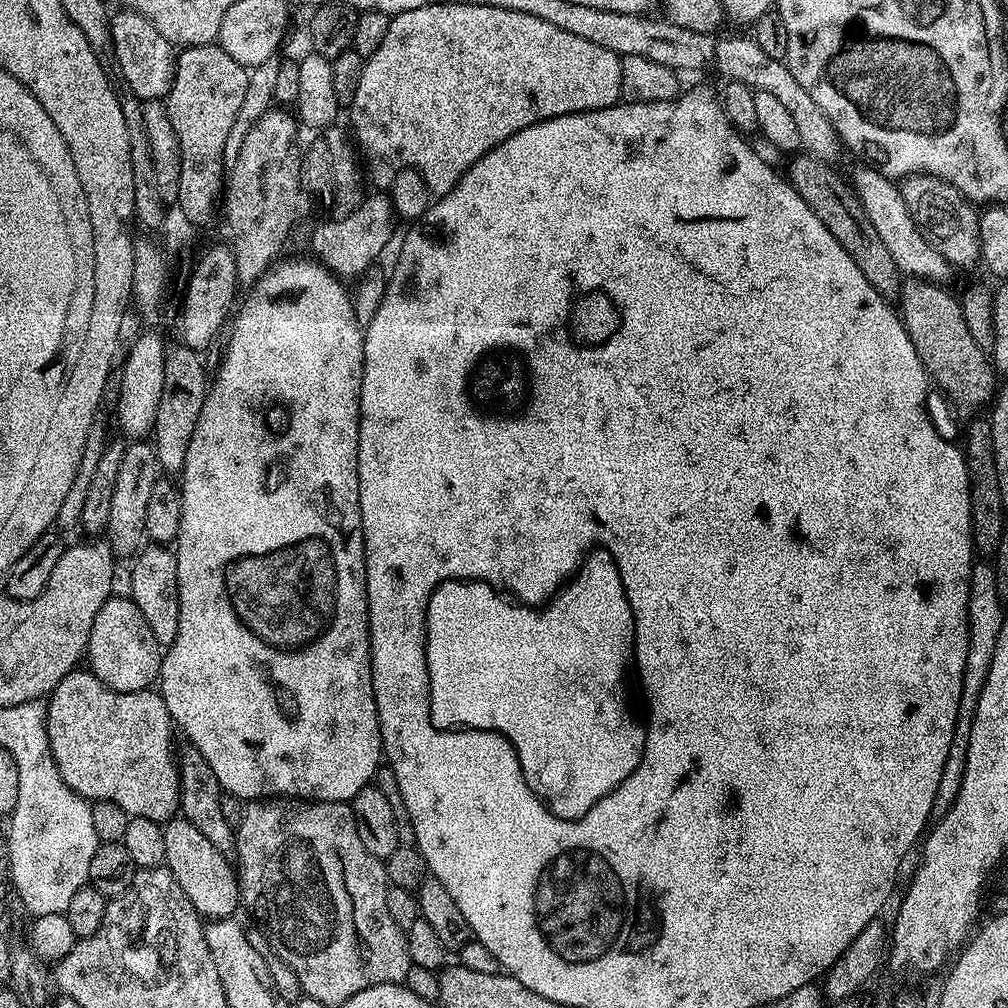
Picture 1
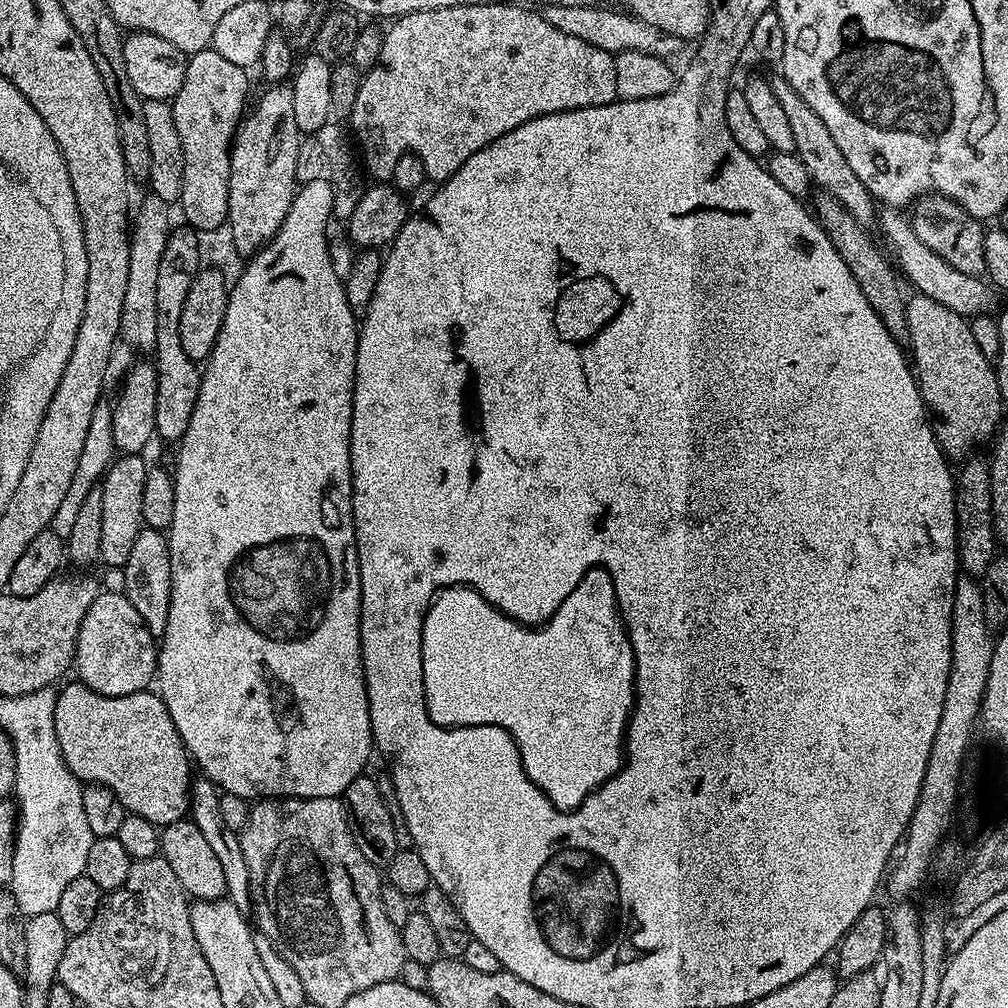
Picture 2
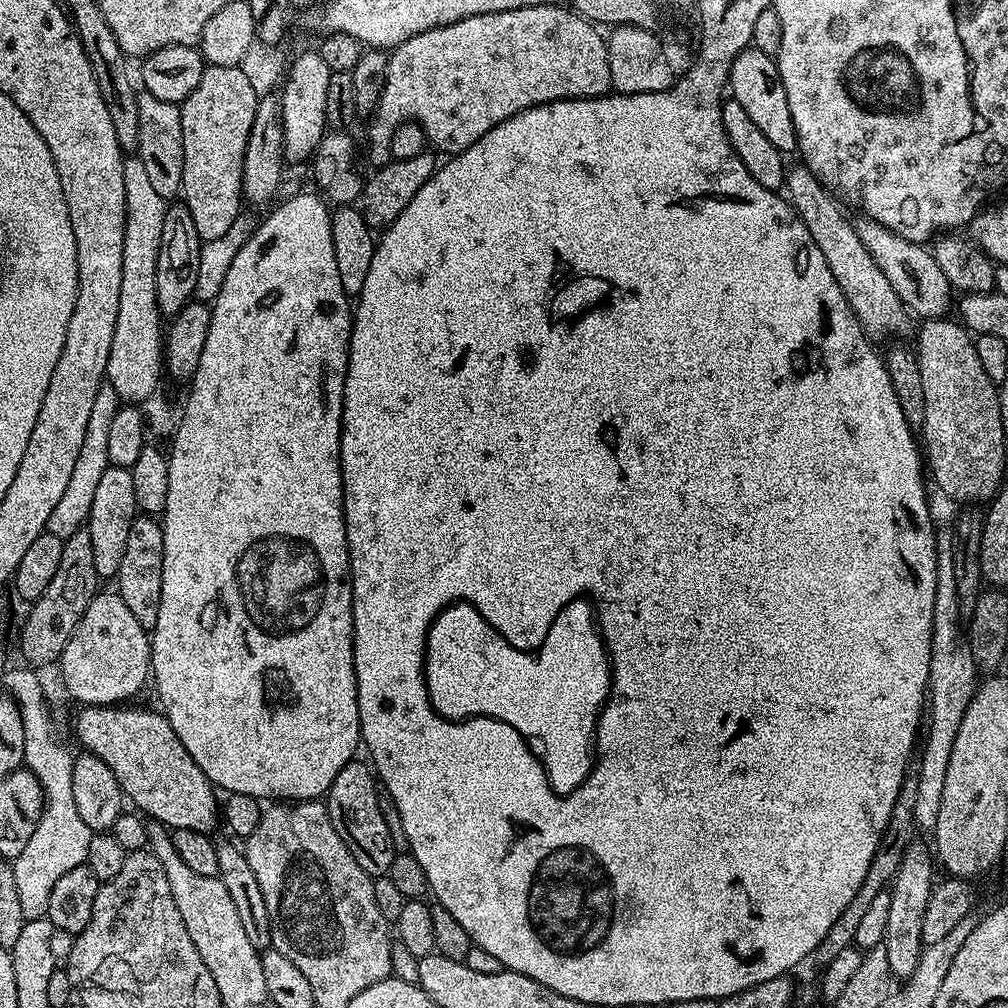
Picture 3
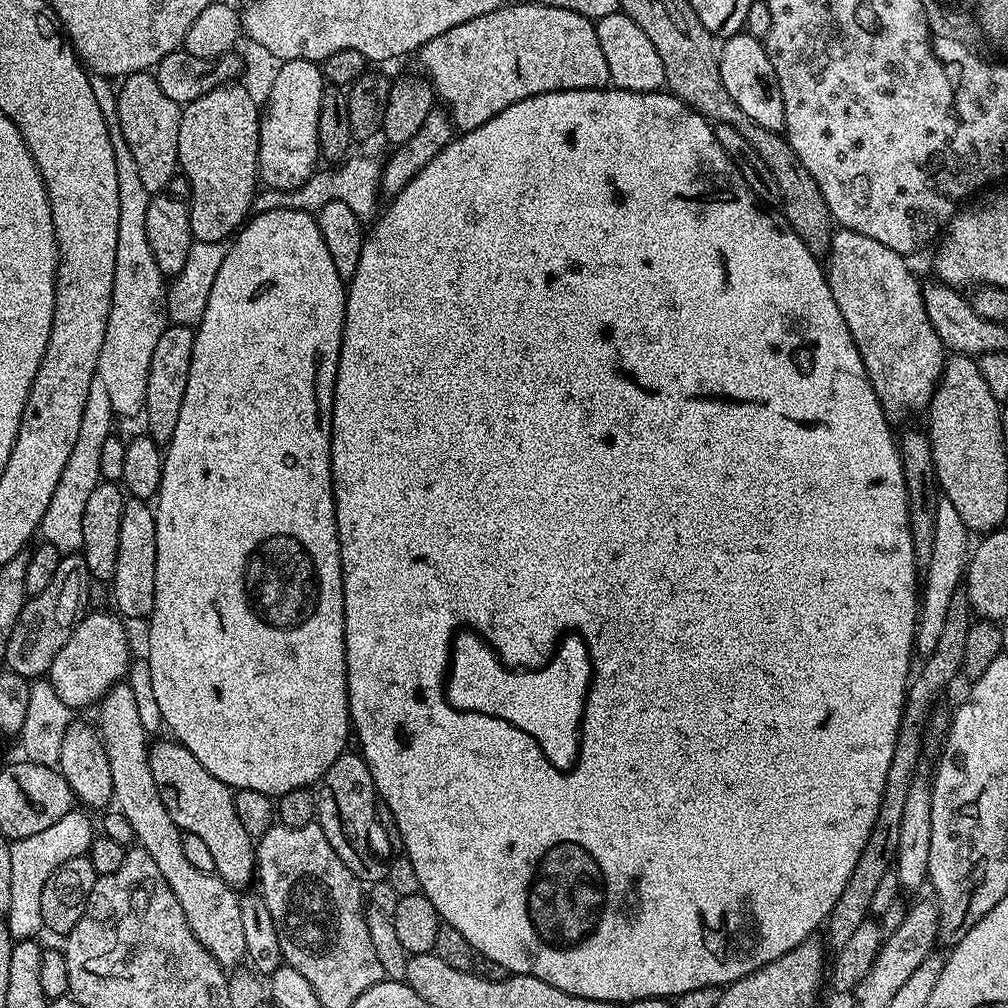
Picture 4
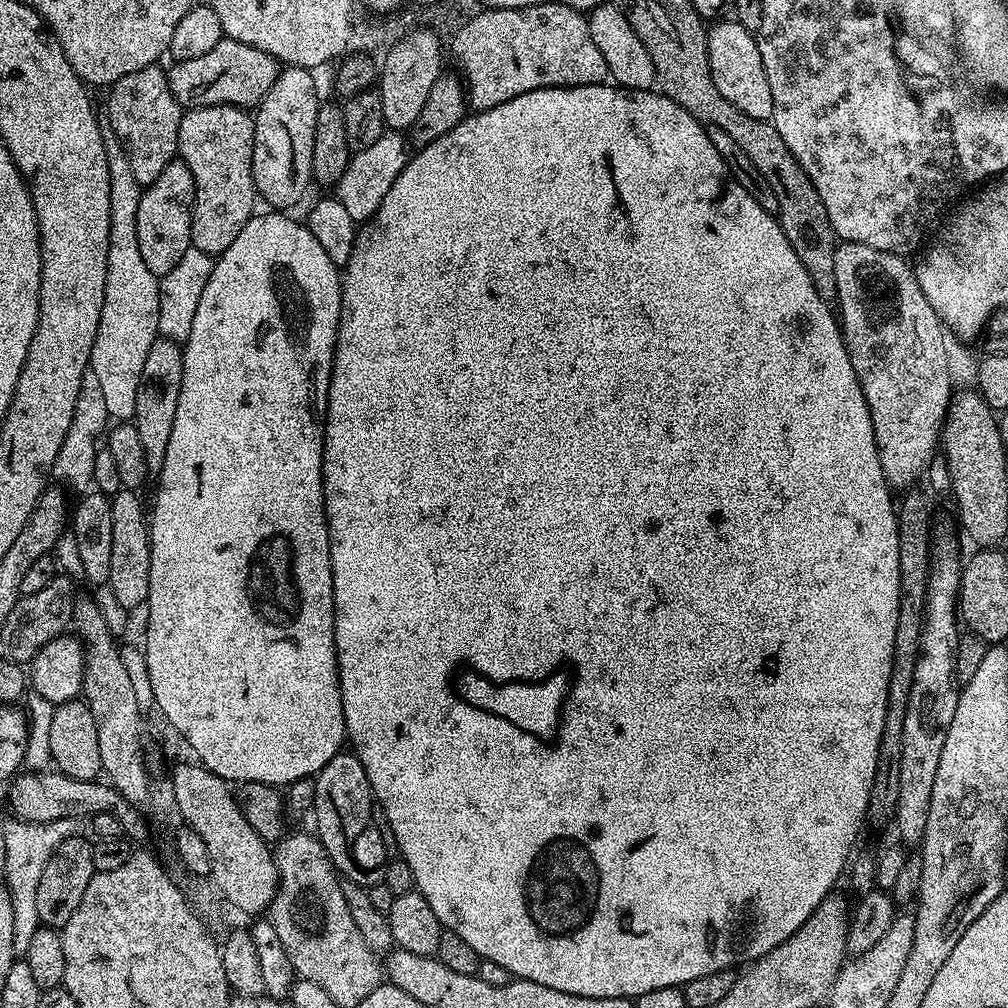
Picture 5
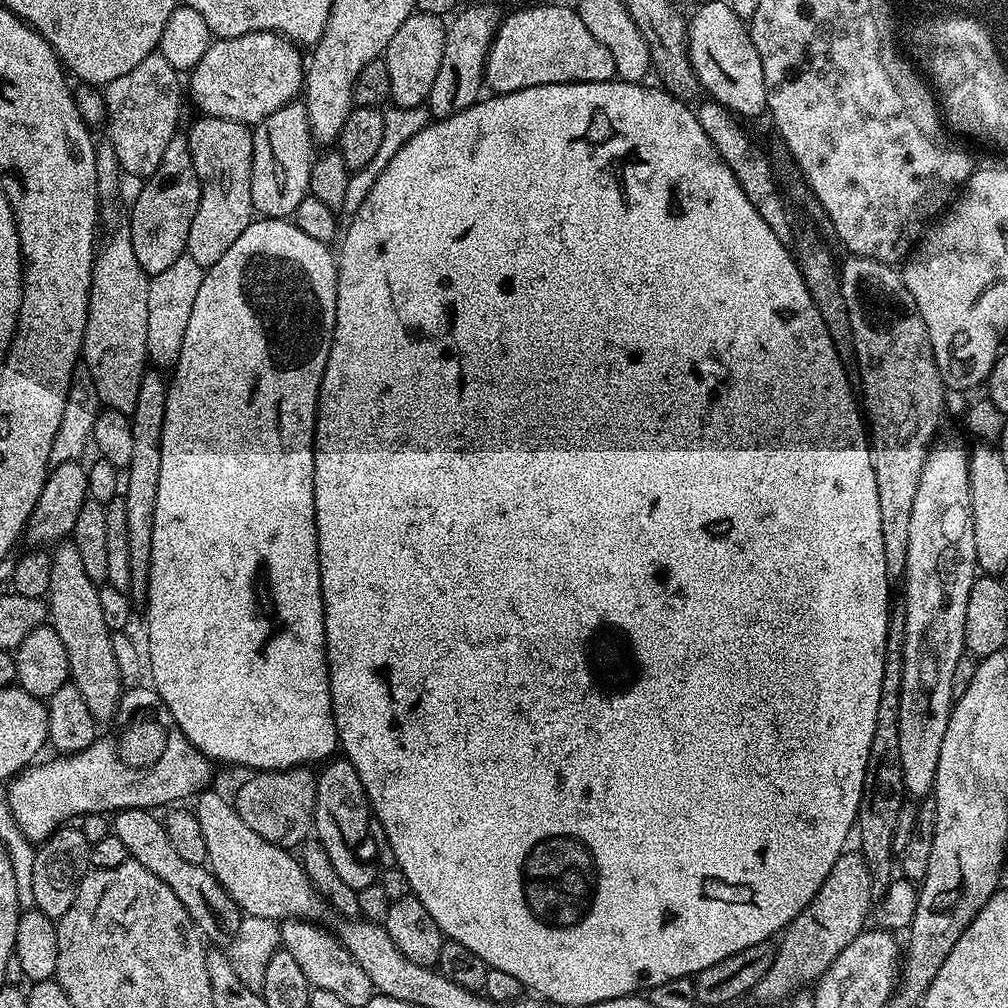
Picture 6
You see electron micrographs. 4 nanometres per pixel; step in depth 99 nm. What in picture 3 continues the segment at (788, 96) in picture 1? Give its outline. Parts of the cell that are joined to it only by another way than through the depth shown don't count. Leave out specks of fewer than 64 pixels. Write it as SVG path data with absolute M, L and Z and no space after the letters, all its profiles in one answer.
M861 215L855 221L858 238L870 250L870 256L878 262L878 268L890 281L890 286L898 294L909 313L917 312L921 321L938 320L949 315L954 308L954 289L952 283L946 278L942 266L938 266L935 255L927 252L924 244L915 244L882 226L877 220Z

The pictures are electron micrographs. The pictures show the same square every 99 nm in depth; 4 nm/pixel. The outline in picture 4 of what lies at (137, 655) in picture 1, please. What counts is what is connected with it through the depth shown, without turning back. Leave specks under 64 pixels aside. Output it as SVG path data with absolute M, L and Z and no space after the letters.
M111 611L90 612L77 623L66 646L54 654L54 662L46 673L46 680L52 684L54 693L73 710L88 708L91 704L93 707L129 672L130 655L125 621Z

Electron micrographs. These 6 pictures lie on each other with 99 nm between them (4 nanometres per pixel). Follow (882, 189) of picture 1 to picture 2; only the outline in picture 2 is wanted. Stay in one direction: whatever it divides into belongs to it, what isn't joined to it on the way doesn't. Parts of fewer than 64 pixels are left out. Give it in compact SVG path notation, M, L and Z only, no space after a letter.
M891 206L881 207L878 212L879 220L880 228L884 231L885 241L883 240L883 243L887 245L890 252L890 247L892 247L891 255L894 257L895 263L902 271L903 277L906 280L908 278L909 282L916 287L913 289L919 295L934 298L934 302L942 302L942 306L947 306L948 309L954 310L954 314L965 318L992 314L997 311L997 289L980 276L962 274L962 270L954 270L954 266L950 266L950 262L946 262L938 254L934 254L934 250L930 250L930 246L926 246L926 242L922 242L922 238L918 238L918 234L914 234L911 219L901 209Z

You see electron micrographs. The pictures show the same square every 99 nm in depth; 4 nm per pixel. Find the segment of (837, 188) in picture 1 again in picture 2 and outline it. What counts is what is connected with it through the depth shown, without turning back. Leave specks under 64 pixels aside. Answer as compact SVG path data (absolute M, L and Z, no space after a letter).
M823 190L817 191L815 196L816 221L826 230L826 234L830 238L830 242L834 242L838 254L842 254L842 262L846 262L846 266L850 266L850 274L854 274L858 286L862 286L862 294L866 294L866 302L870 302L870 306L880 315L886 330L890 330L893 338L901 346L907 345L910 337L906 326L906 292L900 289L902 280L893 261L889 259L885 249L879 243L876 245L872 241L871 234L867 232L869 229L860 224L858 218L854 218L854 214L850 214L850 210L846 210L846 206L842 202L838 202L838 198L834 198L829 192Z

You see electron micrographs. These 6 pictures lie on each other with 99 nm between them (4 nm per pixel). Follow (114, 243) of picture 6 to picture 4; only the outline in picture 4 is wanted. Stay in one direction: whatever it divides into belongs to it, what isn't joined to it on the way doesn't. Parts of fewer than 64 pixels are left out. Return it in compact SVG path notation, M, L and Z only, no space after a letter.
M106 76L91 77L94 102L102 110L110 146L114 146L114 162L118 166L118 258L114 258L114 290L110 302L110 314L106 318L106 334L102 338L102 350L98 354L96 375L102 378L107 395L117 417L139 417L146 402L146 382L150 378L150 357L154 346L162 338L169 323L164 309L166 278L154 262L154 250L150 250L150 238L146 238L146 212L150 194L142 186L134 154L126 146L122 134L122 122L118 122L116 109L117 89Z

